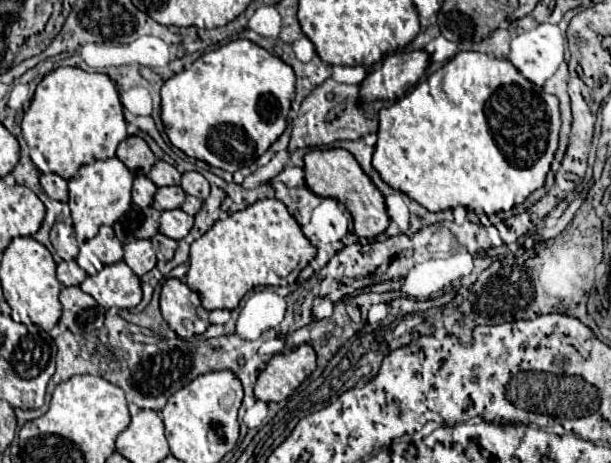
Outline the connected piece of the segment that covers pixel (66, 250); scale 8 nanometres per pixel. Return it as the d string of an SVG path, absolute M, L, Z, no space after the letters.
M55 223L51 227L51 243L53 243L57 255L65 261L75 259L77 253L79 253L75 231L73 231L73 227L69 227L65 223Z

